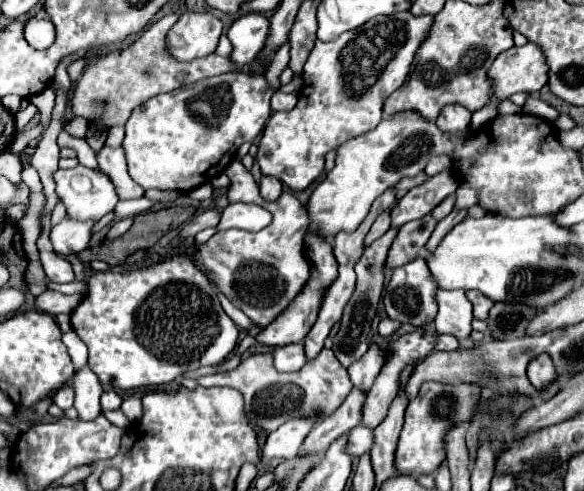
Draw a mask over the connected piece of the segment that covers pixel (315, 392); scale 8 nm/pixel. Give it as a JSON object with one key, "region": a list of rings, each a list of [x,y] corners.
{"region":[[[323,348],[315,360],[305,364],[305,368],[291,374],[275,372],[271,354],[253,354],[247,360],[243,360],[235,370],[203,376],[197,382],[199,386],[205,386],[205,388],[229,386],[239,390],[245,398],[247,420],[267,434],[293,418],[323,420],[325,416],[333,414],[337,406],[343,404],[345,396],[353,388],[347,370],[335,360],[333,350],[327,350],[327,348]]]}

